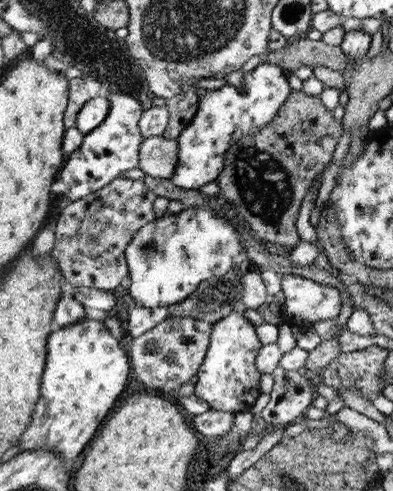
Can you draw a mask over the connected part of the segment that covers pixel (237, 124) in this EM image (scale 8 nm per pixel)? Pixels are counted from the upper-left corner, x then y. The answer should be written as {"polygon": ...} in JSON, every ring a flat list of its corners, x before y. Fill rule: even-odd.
{"polygon":[[262,62,243,75,240,87,227,84,215,90,194,88,201,100,192,123,177,136,178,163,170,180,178,187,189,190,199,190,206,183,216,181,225,171,226,152,230,147,238,143,242,136,269,127,276,119,278,111,289,99,289,74,281,65]]}

